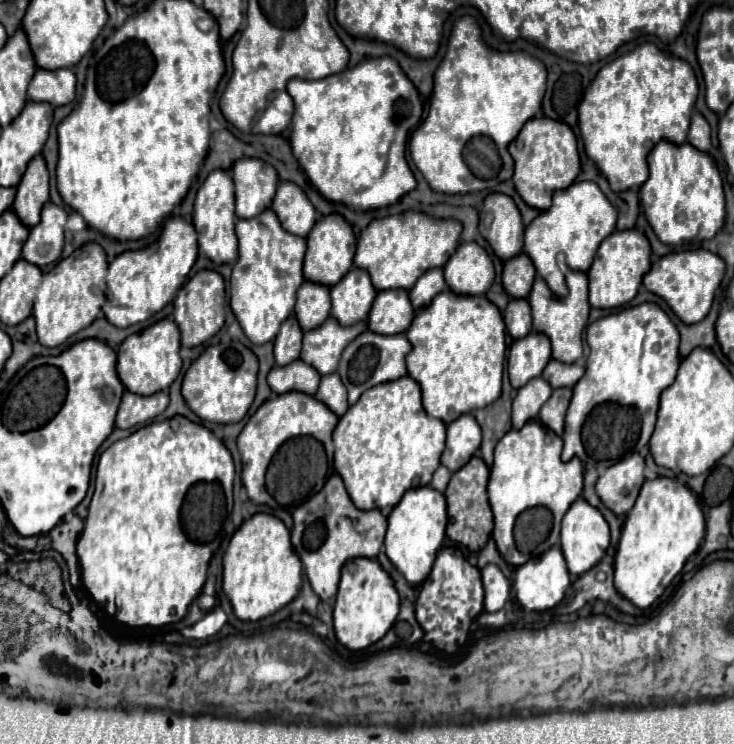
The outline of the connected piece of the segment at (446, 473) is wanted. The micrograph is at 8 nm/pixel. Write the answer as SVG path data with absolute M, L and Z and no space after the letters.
M440 466L440 468L434 472L434 478L432 478L430 486L436 488L438 492L444 492L446 486L448 486L448 480L450 480L450 470L444 468L444 466Z

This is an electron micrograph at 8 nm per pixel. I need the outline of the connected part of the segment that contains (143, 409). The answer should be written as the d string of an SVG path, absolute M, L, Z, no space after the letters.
M124 392L122 404L116 416L116 428L128 430L138 424L146 424L148 420L162 414L168 406L168 394L156 392L152 396L138 396L132 392Z

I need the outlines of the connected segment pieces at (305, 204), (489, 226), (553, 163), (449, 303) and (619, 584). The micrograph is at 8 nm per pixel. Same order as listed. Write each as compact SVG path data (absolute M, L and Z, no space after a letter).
M280 182L272 210L276 212L280 224L284 224L284 230L304 238L308 236L316 220L314 206L306 198L306 194L292 182Z
M490 194L484 200L484 208L480 212L480 234L502 260L510 260L516 252L522 252L524 224L510 196Z
M550 118L528 120L524 130L520 130L516 140L510 144L510 154L516 162L512 176L516 192L530 208L540 212L546 212L552 206L552 192L568 188L580 172L580 156L574 132L568 124Z
M444 290L416 314L406 332L412 344L406 366L408 376L422 388L428 416L450 424L462 414L486 408L500 396L506 354L504 332L502 314L486 296L458 296Z
M646 480L634 508L628 512L614 560L614 588L636 608L648 608L670 586L686 560L698 550L706 529L701 501L694 492L672 480Z

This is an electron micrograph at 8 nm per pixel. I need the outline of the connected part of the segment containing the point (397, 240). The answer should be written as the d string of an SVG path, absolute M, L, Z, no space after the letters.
M404 212L396 216L386 216L372 220L358 238L358 250L354 256L354 266L364 268L372 276L376 290L404 288L410 290L412 284L432 268L442 268L458 246L462 224L456 220L438 220L420 212Z

